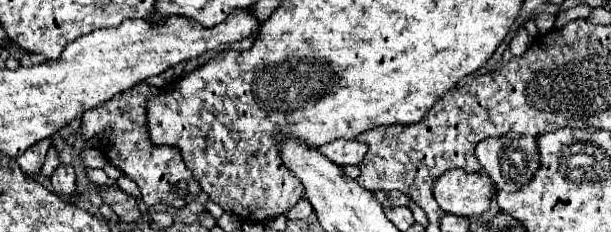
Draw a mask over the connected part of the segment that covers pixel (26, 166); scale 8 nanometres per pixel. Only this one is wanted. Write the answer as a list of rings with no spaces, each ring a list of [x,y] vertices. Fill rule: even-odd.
[[[46,138],[44,142],[36,142],[34,146],[30,146],[24,154],[20,154],[16,160],[22,168],[22,172],[26,176],[38,176],[40,174],[40,168],[44,166],[44,160],[46,160],[46,154],[48,154],[48,148],[50,148],[50,138]]]

